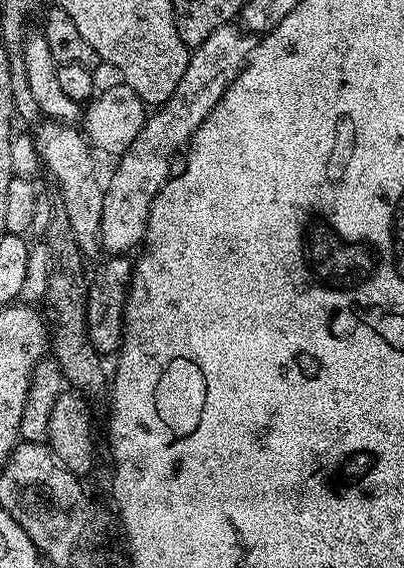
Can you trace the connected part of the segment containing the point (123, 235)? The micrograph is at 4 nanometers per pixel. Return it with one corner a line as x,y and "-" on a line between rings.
228,23
190,51
187,70
183,70
175,94
159,105
154,111
157,113
146,119
135,142
116,157
117,165
109,176
109,184
107,180
104,185
101,246
106,253
129,254
133,247
136,249
144,241
151,202
171,175
169,156
188,145
193,131
205,121
230,82
245,67
253,45
254,41
244,31

